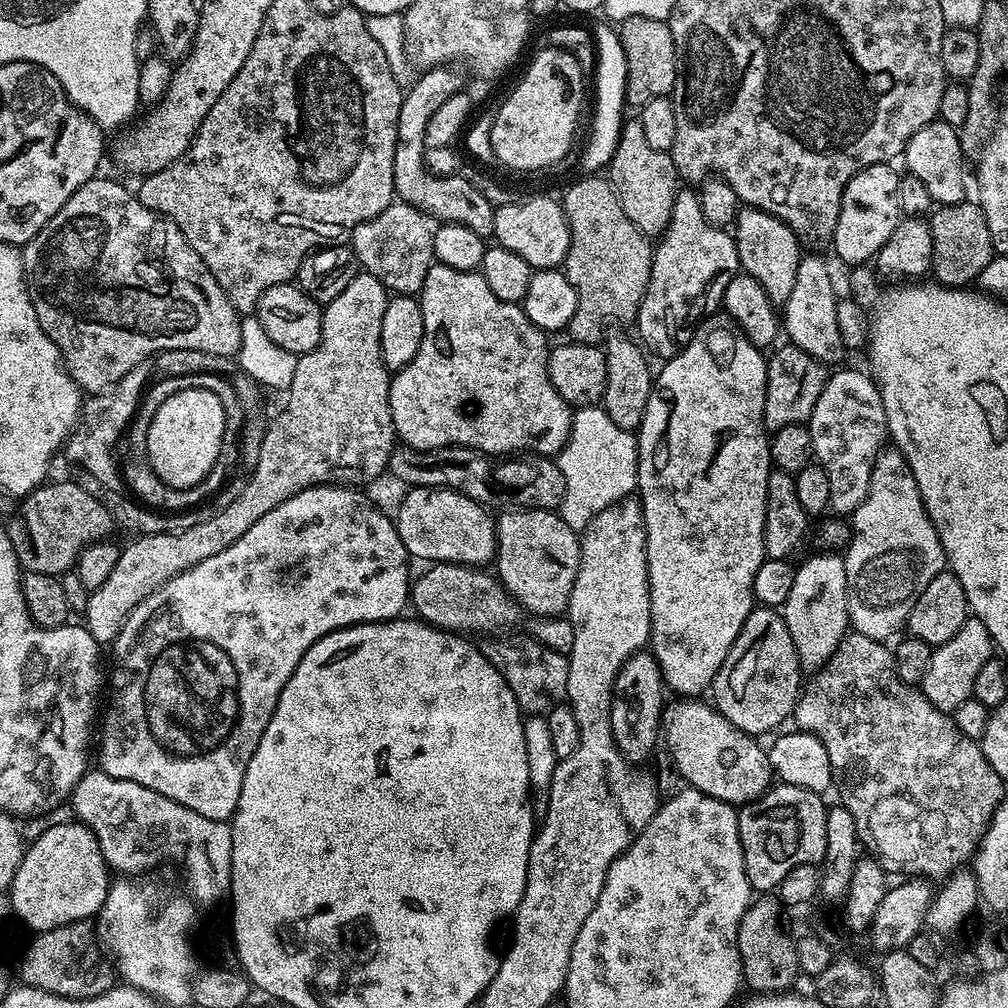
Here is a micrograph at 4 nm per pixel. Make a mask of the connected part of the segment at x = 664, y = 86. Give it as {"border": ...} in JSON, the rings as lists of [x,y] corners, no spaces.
{"border":[[[626,18],[619,21],[618,33],[626,56],[625,101],[638,110],[646,102],[654,102],[654,98],[671,97],[676,85],[676,51],[667,20]]]}

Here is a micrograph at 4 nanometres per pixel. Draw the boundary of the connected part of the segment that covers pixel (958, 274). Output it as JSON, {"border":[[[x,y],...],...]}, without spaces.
{"border":[[[979,203],[939,205],[931,213],[930,223],[934,238],[931,275],[936,275],[933,277],[939,283],[953,288],[962,288],[979,281],[982,270],[986,270],[994,255],[990,226],[986,226],[986,214]]]}

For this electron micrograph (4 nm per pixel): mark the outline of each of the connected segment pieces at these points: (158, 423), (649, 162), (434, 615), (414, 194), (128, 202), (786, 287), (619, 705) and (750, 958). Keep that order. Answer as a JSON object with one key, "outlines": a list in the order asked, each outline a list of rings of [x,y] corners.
{"outlines":[[[[182,389],[159,406],[150,422],[148,437],[145,442],[146,463],[155,475],[166,484],[176,488],[192,488],[202,478],[210,474],[215,465],[222,438],[226,430],[226,416],[222,410],[222,402],[218,402],[218,394],[210,394],[210,390]]],[[[639,119],[630,120],[621,127],[620,141],[614,158],[606,169],[606,176],[612,187],[620,193],[622,210],[626,210],[626,218],[630,218],[634,226],[638,226],[643,236],[659,238],[668,229],[674,210],[678,191],[676,167],[669,153],[653,150],[647,144],[646,134],[642,134]]],[[[439,562],[433,563],[420,577],[415,577],[414,583],[410,588],[410,604],[414,609],[416,607],[415,615],[419,619],[423,620],[425,624],[433,624],[436,628],[442,628],[445,632],[455,632],[457,634],[472,634],[468,632],[488,632],[491,628],[496,628],[500,624],[500,607],[503,606],[504,600],[506,601],[506,593],[504,591],[504,585],[500,583],[499,579],[495,575],[487,576],[487,571],[477,570],[475,567],[466,564],[441,564]]],[[[446,66],[421,71],[419,73],[420,77],[413,82],[412,89],[407,89],[404,92],[402,110],[398,114],[398,138],[396,139],[396,149],[394,150],[394,186],[396,187],[396,196],[403,203],[412,204],[418,211],[424,213],[425,216],[433,221],[446,224],[461,224],[470,230],[474,230],[474,234],[488,238],[492,236],[492,231],[494,230],[494,222],[492,221],[494,206],[492,203],[486,198],[482,198],[482,194],[478,194],[478,190],[474,190],[474,186],[470,186],[470,182],[466,182],[463,175],[435,176],[428,171],[428,167],[424,164],[426,125],[430,122],[431,116],[438,111],[438,106],[442,106],[442,102],[446,102],[446,98],[450,98],[454,93],[461,91],[462,88],[459,74],[452,71],[456,70],[451,70]]],[[[100,179],[87,180],[82,187],[74,190],[66,206],[62,206],[62,210],[58,210],[58,214],[54,214],[54,218],[50,218],[50,222],[46,222],[46,226],[40,228],[40,233],[22,248],[24,278],[28,281],[28,293],[32,299],[34,314],[38,314],[38,322],[45,334],[52,339],[54,346],[58,346],[60,358],[64,361],[64,369],[67,370],[69,376],[85,393],[95,394],[117,384],[122,374],[134,370],[138,362],[152,360],[155,352],[167,353],[174,348],[185,348],[186,350],[202,350],[206,354],[235,357],[240,351],[242,342],[241,317],[234,305],[226,298],[222,286],[218,286],[214,274],[210,274],[206,262],[202,262],[202,258],[198,258],[190,242],[186,242],[182,230],[178,230],[178,226],[174,226],[172,220],[166,220],[160,213],[152,212],[146,206],[142,206],[139,195],[133,189],[131,192],[130,189],[123,188],[116,180]]],[[[744,206],[736,216],[734,239],[743,275],[757,280],[772,303],[783,306],[794,290],[794,280],[798,278],[798,266],[802,259],[802,245],[796,235],[768,212]]],[[[641,650],[626,658],[612,687],[610,726],[618,750],[630,762],[644,762],[640,760],[646,759],[655,750],[659,736],[661,739],[662,717],[665,715],[664,692],[666,693],[666,685],[660,672],[660,663],[651,651]]],[[[760,894],[740,919],[738,930],[738,950],[740,951],[740,971],[745,985],[752,987],[756,994],[771,994],[774,992],[787,992],[796,983],[796,975],[800,973],[796,941],[784,929],[780,921],[782,905],[775,895]]]]}

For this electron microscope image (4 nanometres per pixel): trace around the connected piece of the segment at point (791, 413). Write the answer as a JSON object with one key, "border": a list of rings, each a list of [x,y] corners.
{"border":[[[791,342],[782,344],[771,353],[773,356],[767,357],[764,426],[769,433],[782,430],[782,426],[794,426],[807,422],[812,417],[814,405],[818,403],[818,398],[830,375],[829,369],[814,358],[810,358],[806,350],[794,346]]]}

